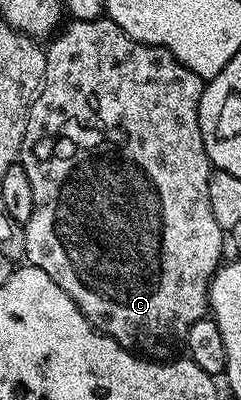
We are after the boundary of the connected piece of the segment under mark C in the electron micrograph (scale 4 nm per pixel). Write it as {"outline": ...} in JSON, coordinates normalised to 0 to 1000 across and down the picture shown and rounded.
{"outline":[[[320,48],[282,60],[207,100],[191,120],[178,215],[129,258],[104,343],[79,375],[75,405],[120,443],[120,463],[137,463],[137,533],[95,570],[112,625],[104,648],[124,665],[187,673],[187,683],[203,683],[203,693],[220,693],[220,703],[237,703],[237,713],[253,713],[253,723],[303,743],[320,773],[353,783],[365,803],[423,838],[444,838],[581,893],[676,903],[730,885],[726,865],[739,858],[747,865],[772,850],[793,815],[863,785],[859,725],[929,645],[934,580],[900,563],[884,520],[867,515],[867,443],[884,420],[876,395],[851,383],[851,353],[834,343],[826,310],[826,255],[851,208],[817,193],[817,183],[734,155],[685,120],[552,103],[461,48]]]}

